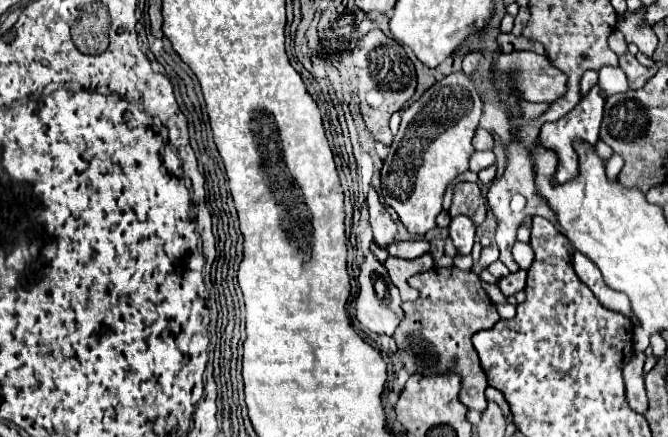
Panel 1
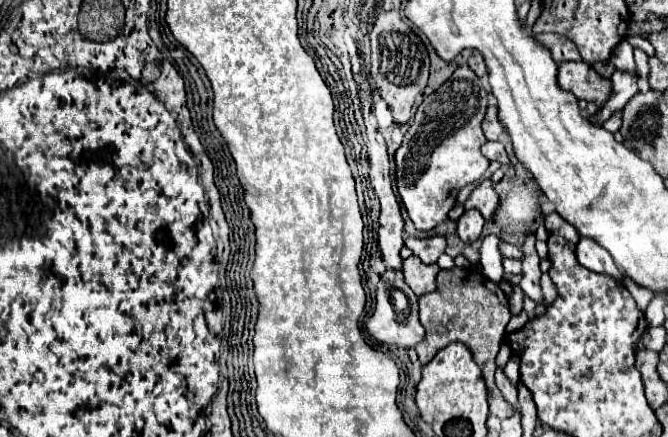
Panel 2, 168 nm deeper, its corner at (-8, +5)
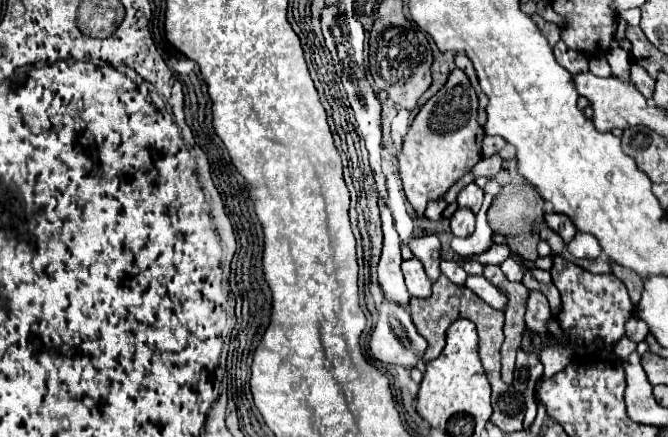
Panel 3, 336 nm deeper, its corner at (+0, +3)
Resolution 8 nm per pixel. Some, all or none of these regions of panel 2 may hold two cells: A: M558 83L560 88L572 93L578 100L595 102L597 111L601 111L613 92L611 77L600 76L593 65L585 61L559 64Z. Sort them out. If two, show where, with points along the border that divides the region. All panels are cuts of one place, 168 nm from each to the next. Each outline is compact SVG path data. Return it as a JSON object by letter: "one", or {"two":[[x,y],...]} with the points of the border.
{"A":"one"}

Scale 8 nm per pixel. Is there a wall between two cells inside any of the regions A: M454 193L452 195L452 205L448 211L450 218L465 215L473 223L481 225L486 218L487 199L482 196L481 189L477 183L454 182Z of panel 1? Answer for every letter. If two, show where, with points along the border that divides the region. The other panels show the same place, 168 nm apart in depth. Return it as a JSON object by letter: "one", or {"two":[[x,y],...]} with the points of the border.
{"A":"one"}

